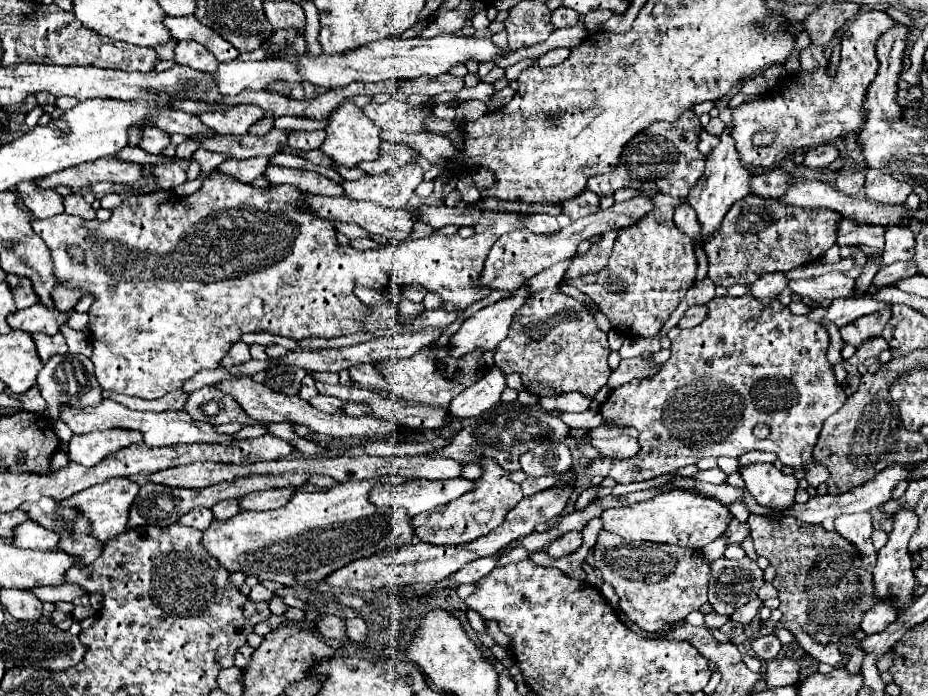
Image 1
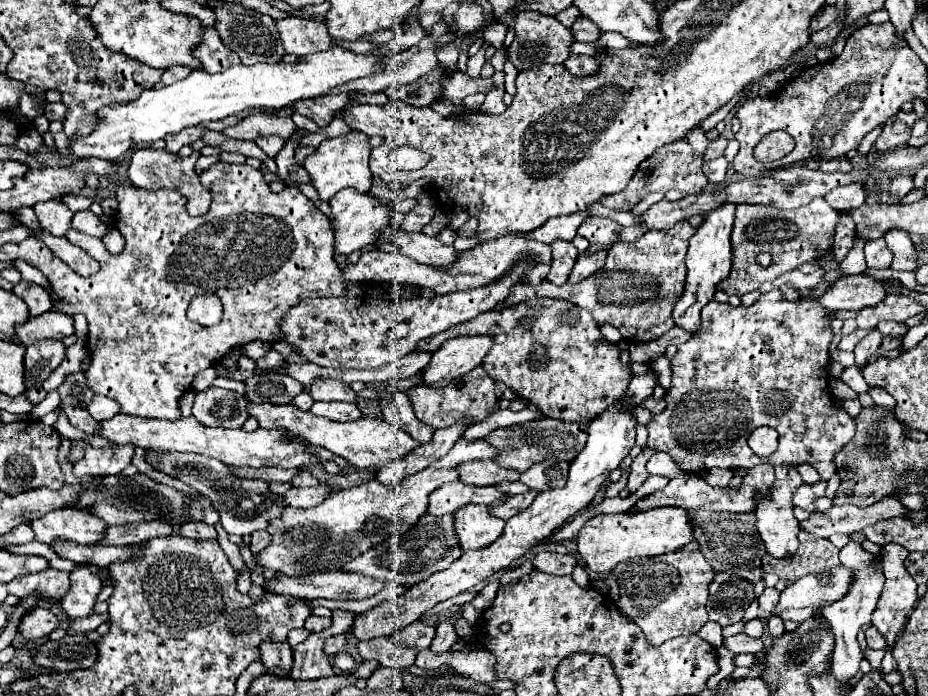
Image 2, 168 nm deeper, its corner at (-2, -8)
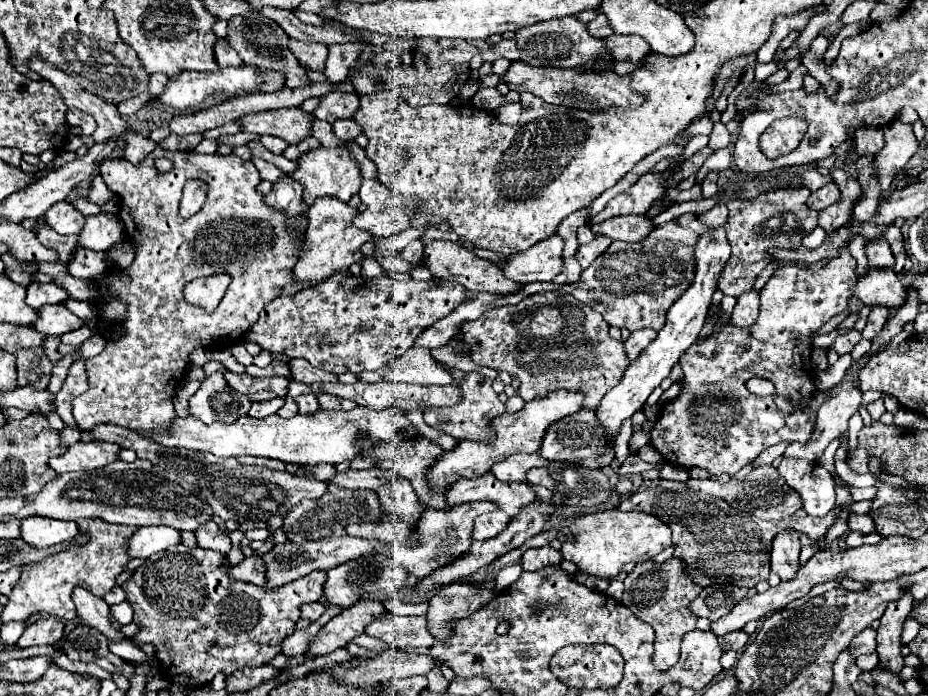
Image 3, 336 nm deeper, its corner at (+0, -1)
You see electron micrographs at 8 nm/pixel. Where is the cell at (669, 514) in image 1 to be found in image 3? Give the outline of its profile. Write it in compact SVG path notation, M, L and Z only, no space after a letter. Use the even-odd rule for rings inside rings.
M611 509L577 519L577 523L561 529L557 533L557 539L563 543L561 553L565 559L575 561L583 573L607 579L617 575L625 563L647 561L649 557L655 557L659 551L669 547L671 529L655 515L641 511L621 513L617 509Z

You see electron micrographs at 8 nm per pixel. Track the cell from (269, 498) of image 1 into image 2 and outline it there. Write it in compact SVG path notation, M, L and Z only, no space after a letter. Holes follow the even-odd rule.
M319 482L317 486L311 486L311 488L291 488L283 498L285 498L287 506L311 508L311 506L317 506L319 502L323 502L331 492L333 490L327 482Z

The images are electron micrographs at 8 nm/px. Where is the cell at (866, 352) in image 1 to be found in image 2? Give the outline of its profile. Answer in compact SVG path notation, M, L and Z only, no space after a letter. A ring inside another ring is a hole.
M875 328L875 330L871 330L861 342L859 342L859 346L855 348L855 364L857 366L863 366L863 362L867 362L873 354L875 354L875 350L881 346L881 332Z

